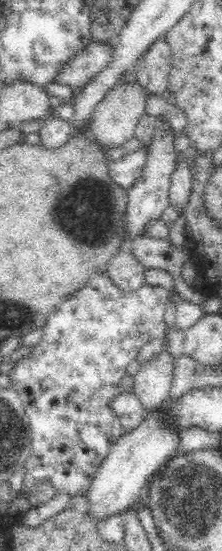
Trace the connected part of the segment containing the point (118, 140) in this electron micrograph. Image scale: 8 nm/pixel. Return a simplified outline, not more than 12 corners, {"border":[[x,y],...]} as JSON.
{"border":[[116,86],[93,112],[88,135],[103,152],[134,136],[147,92]]}

